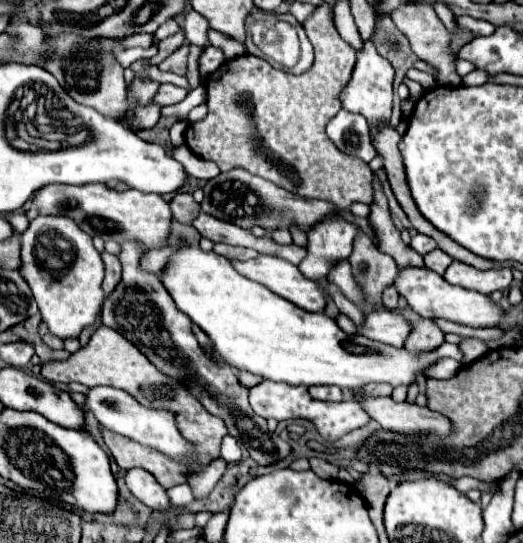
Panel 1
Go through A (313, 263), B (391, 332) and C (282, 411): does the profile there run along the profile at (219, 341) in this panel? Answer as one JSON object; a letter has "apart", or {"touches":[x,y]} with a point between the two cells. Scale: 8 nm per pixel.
{"A":"apart","B":{"touches":[380,341]},"C":{"touches":[285,382]}}

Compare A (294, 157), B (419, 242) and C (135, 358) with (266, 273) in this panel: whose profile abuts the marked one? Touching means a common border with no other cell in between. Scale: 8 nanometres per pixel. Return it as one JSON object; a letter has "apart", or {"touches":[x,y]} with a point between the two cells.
{"A":"apart","B":"apart","C":"apart"}

